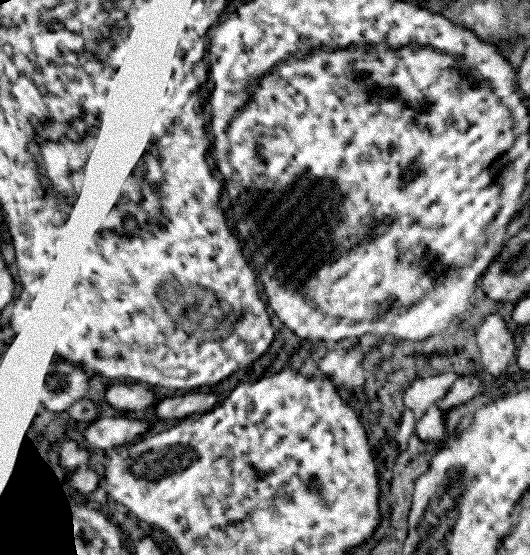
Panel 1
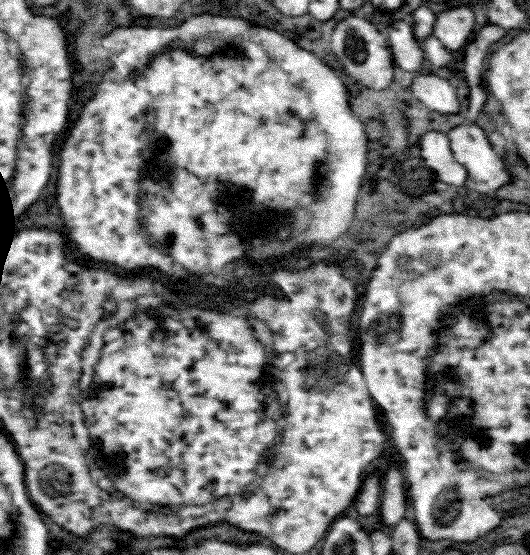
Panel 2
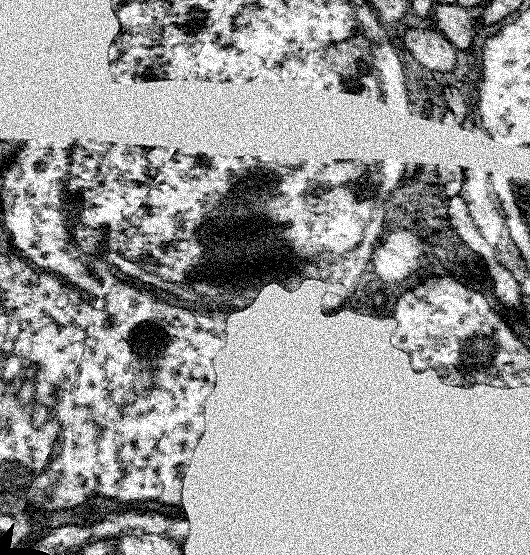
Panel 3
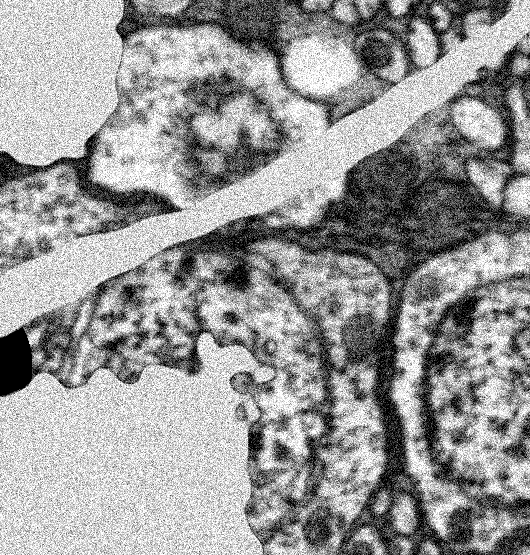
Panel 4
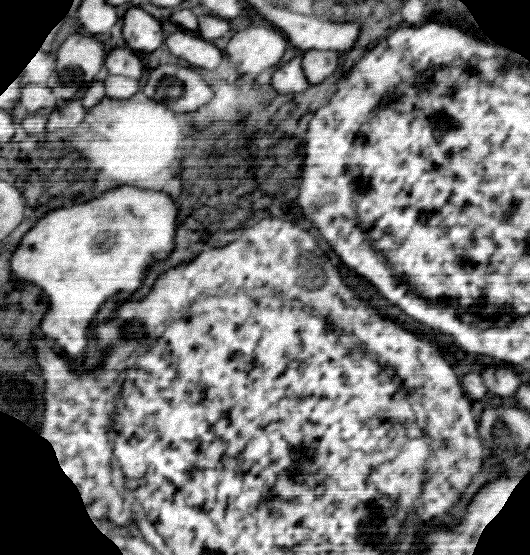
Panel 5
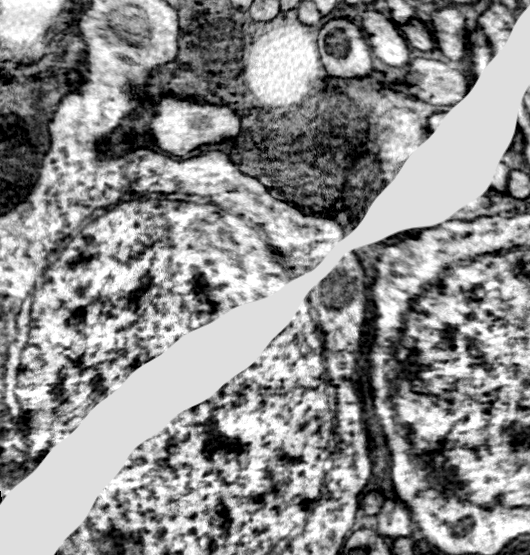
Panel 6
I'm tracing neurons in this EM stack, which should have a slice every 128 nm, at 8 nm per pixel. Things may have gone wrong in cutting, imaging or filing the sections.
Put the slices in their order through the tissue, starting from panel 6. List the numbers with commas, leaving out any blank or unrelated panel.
6, 5, 4, 2, 1, 3

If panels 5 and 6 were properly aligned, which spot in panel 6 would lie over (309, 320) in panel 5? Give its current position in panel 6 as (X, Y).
(305, 337)

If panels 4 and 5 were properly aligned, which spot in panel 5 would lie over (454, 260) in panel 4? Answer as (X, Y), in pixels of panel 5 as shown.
(321, 160)

